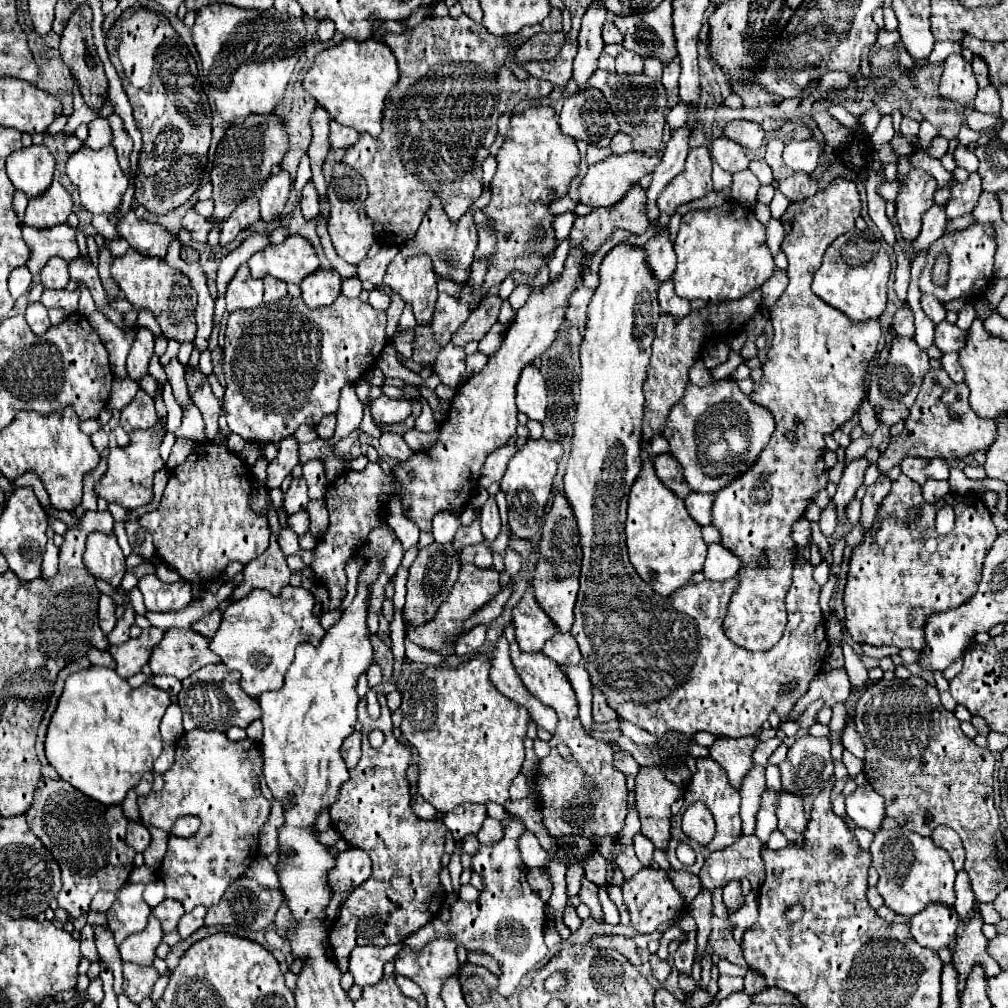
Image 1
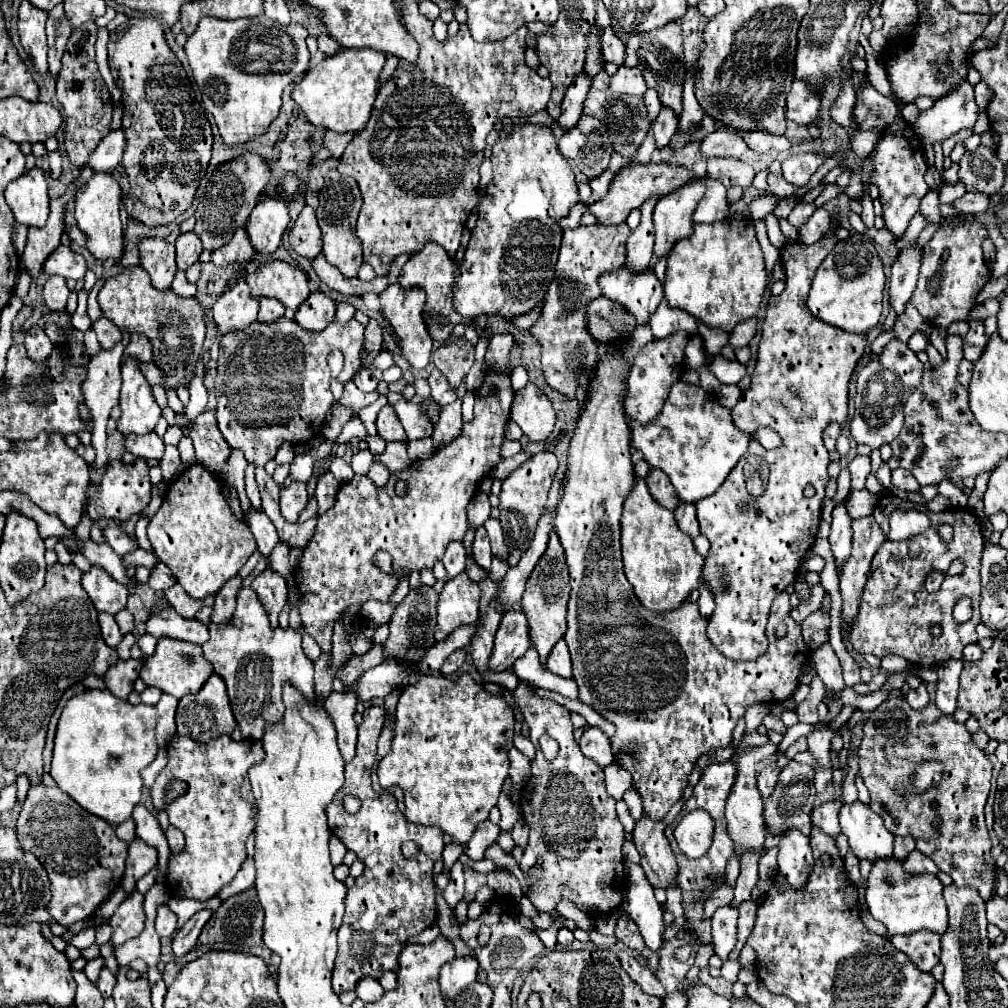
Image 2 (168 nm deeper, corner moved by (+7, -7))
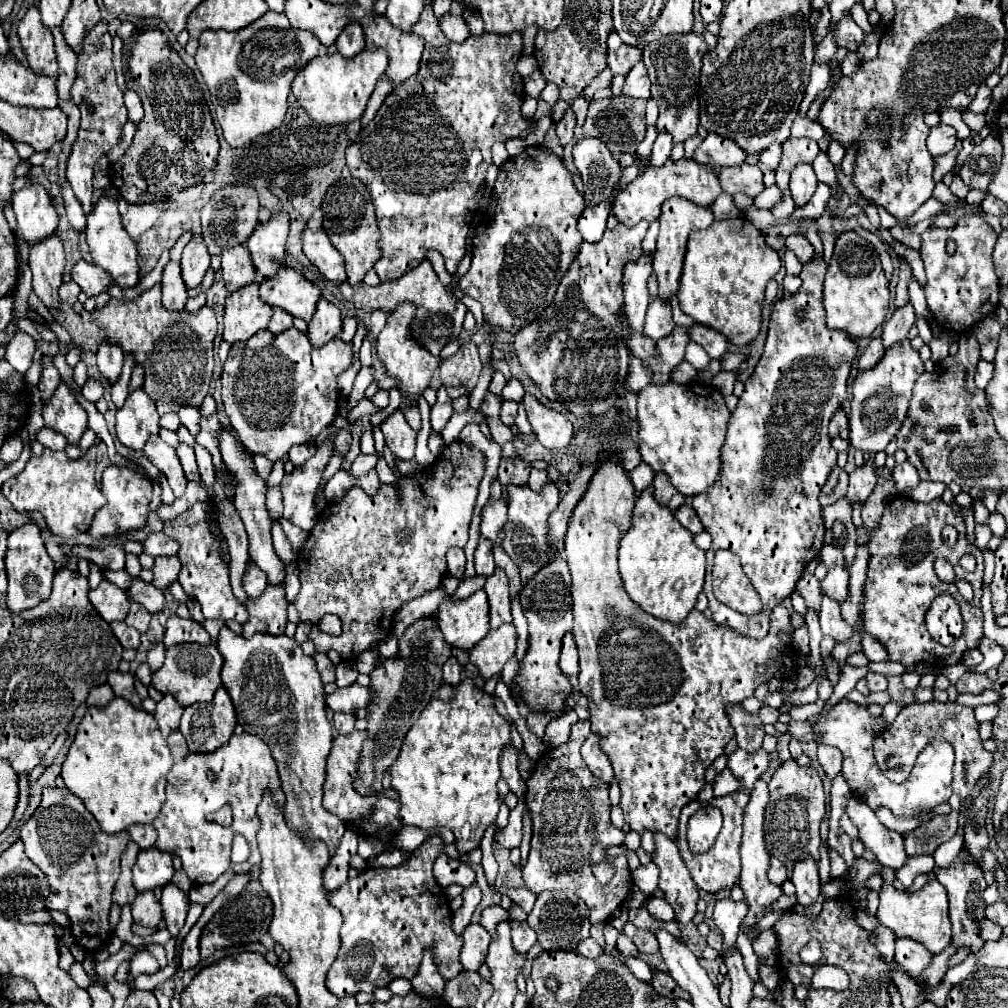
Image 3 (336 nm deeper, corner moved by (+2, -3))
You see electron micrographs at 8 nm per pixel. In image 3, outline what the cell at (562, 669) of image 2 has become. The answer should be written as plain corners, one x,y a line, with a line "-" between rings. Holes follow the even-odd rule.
567,633
563,637
563,649
561,649
561,659
559,667
565,675
575,677
579,673
579,663
577,663
577,645
573,641
573,633

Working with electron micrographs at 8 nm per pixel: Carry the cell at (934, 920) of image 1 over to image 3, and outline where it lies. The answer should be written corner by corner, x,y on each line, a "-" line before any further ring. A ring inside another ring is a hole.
897,939
895,943
895,961
901,965
901,969
909,977
917,977
929,963
933,955
919,943
913,943
913,939

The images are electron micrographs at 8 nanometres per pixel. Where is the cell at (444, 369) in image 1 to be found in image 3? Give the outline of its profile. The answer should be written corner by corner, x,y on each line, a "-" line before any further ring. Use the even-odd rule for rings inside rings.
441,387
441,389
437,391
437,403
435,403
433,409
431,409
431,429
433,429
433,433
441,435
443,427
447,425
447,421
451,419
451,415
453,415
451,397
447,395
445,387

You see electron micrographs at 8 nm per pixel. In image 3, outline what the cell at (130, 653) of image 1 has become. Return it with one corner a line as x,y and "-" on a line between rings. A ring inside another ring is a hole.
113,671
107,679
107,683
111,685
115,697
123,697
125,701
129,701
133,707
141,707
141,699
139,695
135,693
135,687
133,687
133,675
131,673
119,673
119,671

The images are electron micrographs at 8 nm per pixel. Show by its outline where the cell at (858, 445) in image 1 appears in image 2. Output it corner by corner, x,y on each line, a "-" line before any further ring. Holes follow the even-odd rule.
844,467
838,475
838,491
834,495
834,503
844,501
848,497
848,493
850,493
850,471

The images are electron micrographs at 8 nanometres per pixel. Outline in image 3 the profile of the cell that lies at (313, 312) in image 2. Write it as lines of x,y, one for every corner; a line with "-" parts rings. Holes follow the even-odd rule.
321,299
317,303
317,311
309,323
309,331
307,331
307,337
311,341
313,347
323,347
325,343
329,343
331,339
335,339
343,329
343,323
341,323
341,313
339,309

